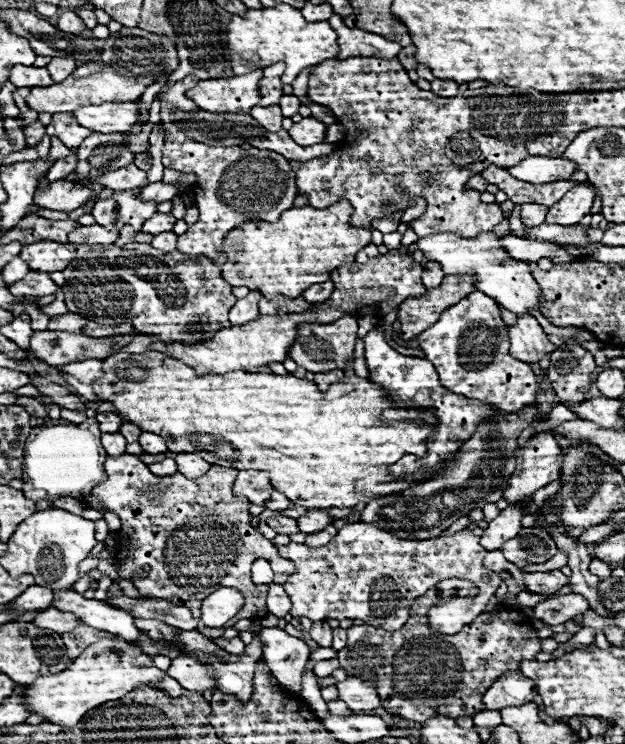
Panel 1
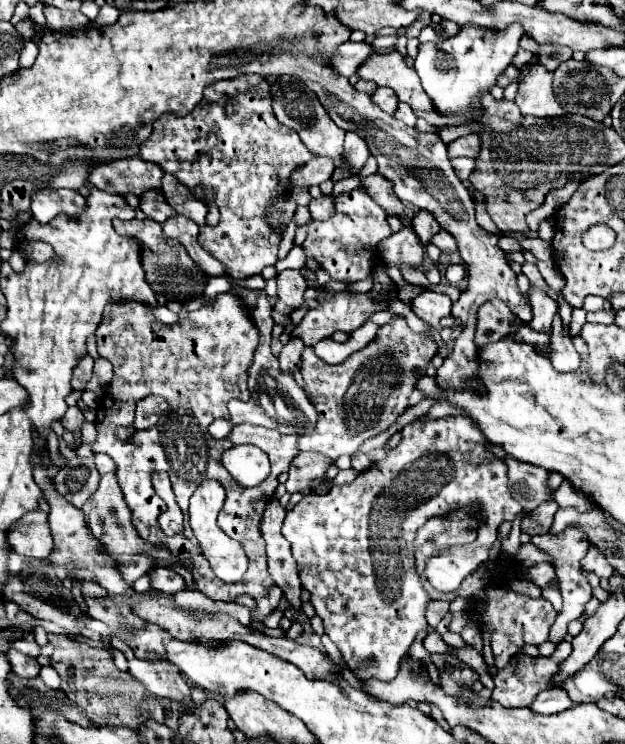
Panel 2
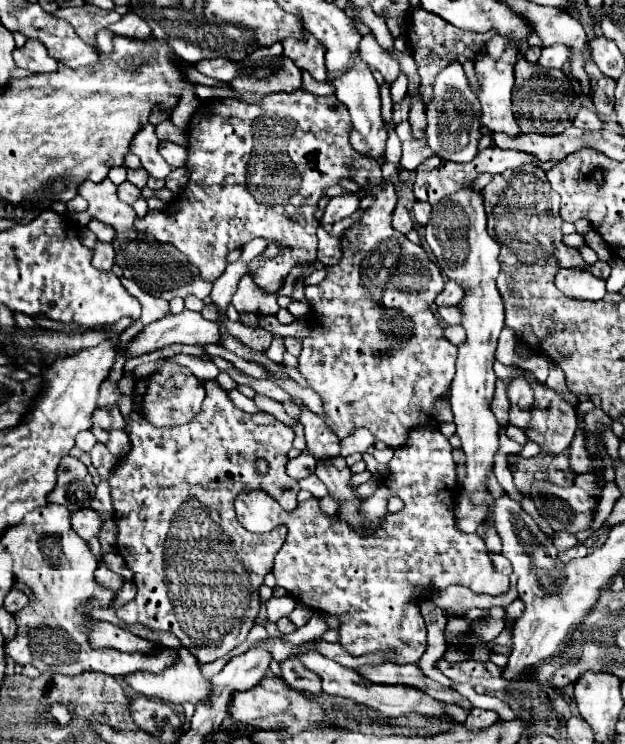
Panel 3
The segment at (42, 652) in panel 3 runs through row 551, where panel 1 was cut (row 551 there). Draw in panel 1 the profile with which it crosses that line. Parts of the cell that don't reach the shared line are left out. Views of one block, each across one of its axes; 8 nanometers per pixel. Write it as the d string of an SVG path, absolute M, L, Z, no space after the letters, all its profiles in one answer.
M42 510L18 524L16 532L8 540L8 552L2 556L2 566L12 576L32 574L36 584L52 590L70 588L78 580L78 564L88 558L96 546L94 522L66 510Z

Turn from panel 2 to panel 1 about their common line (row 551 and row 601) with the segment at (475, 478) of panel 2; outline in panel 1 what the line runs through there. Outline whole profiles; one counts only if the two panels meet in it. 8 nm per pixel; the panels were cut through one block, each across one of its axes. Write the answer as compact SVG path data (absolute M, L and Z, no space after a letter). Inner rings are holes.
M354 522L342 526L334 540L320 548L296 542L278 546L280 554L292 560L298 570L284 584L284 590L292 600L290 614L306 616L312 622L358 618L366 626L394 632L406 624L412 602L440 580L470 580L478 586L482 596L490 600L502 580L482 564L486 550L480 546L480 534L482 528L472 528L470 532L460 530L430 540L400 540L376 526ZM298 546L306 548L306 562L298 562Z

